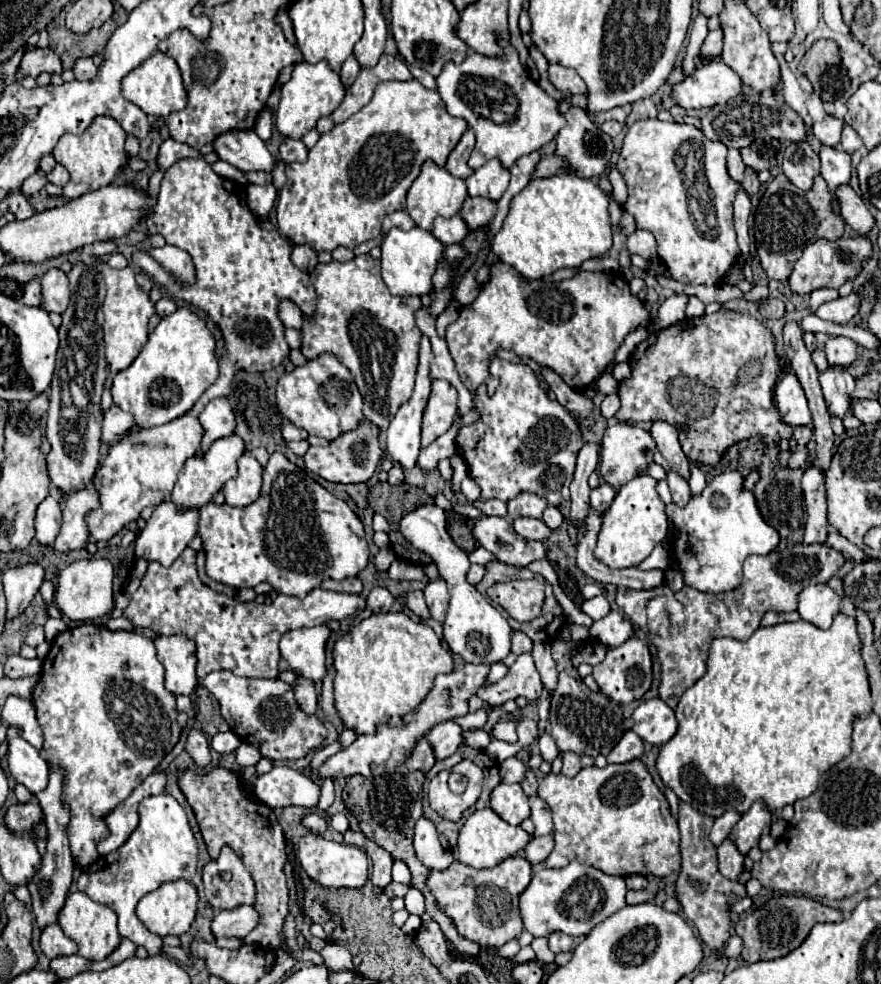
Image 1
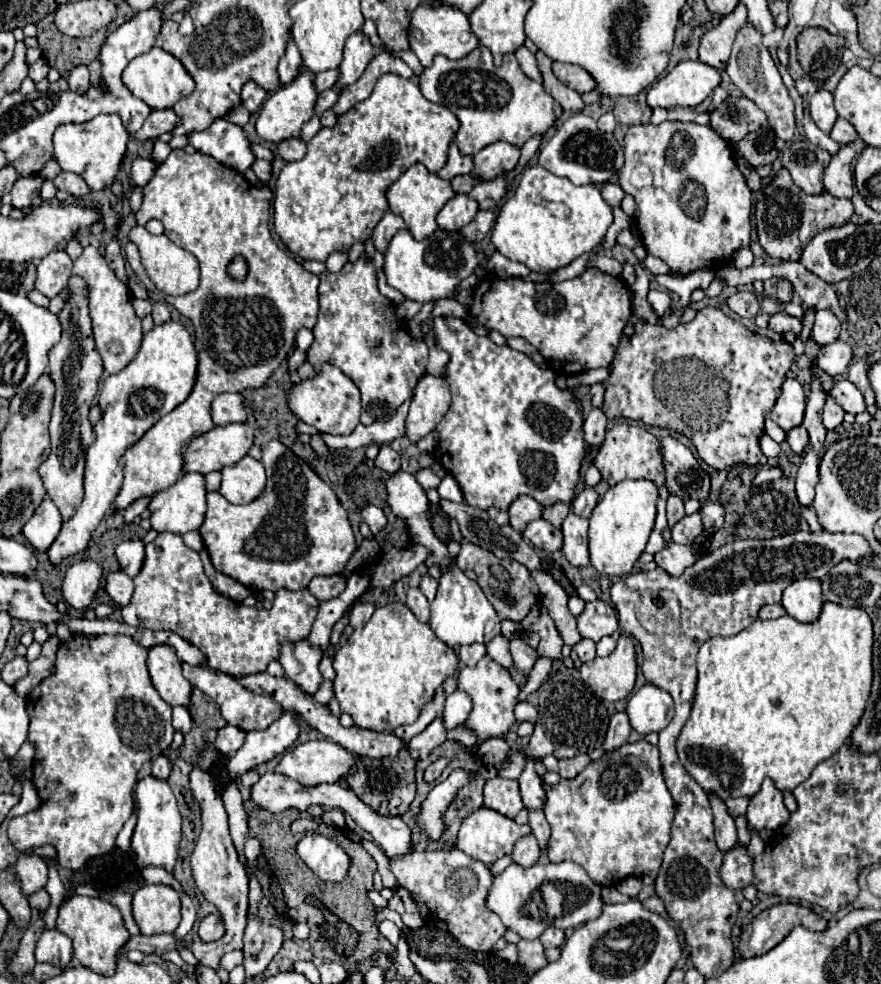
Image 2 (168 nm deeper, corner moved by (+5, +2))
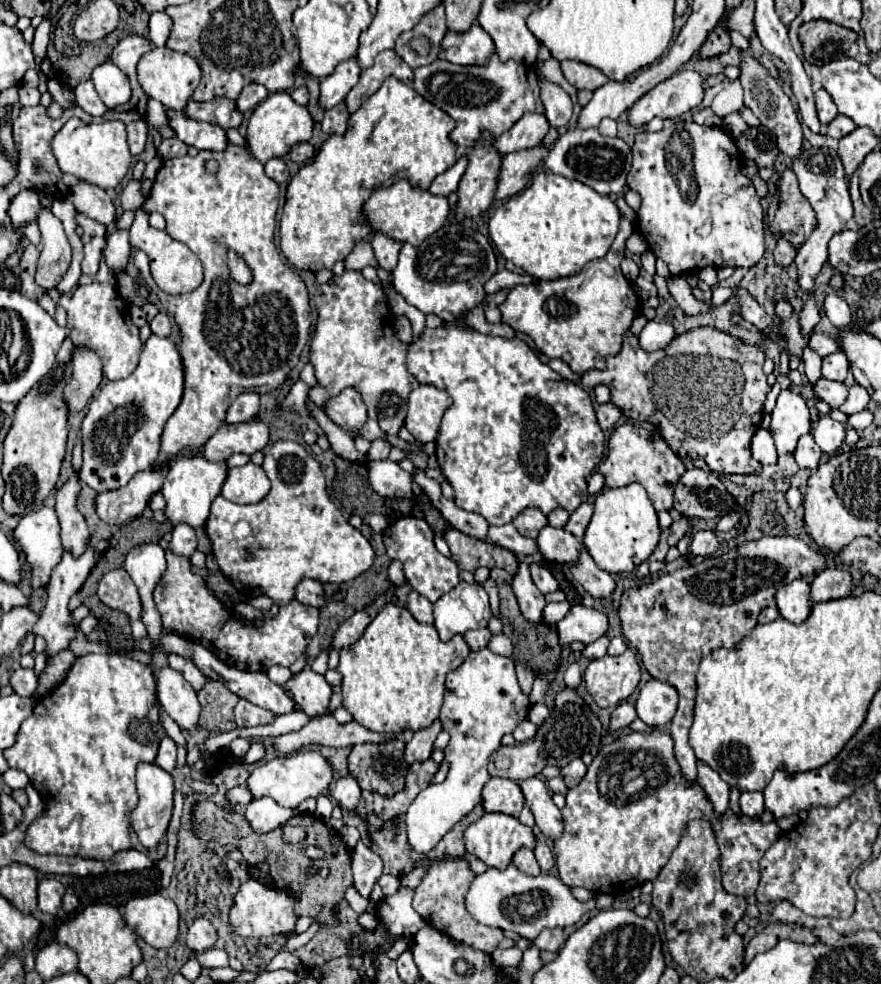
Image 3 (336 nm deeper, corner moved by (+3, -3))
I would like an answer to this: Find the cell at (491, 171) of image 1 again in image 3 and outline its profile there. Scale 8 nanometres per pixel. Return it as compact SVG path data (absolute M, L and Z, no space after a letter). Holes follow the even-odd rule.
M524 113L524 117L520 117L520 121L516 121L512 129L508 129L508 133L502 133L496 139L496 149L506 155L512 151L534 147L546 137L548 129L550 125L544 113Z

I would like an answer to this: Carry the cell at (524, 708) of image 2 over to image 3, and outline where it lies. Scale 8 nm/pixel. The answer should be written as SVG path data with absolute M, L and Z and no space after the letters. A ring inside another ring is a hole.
M536 705L536 707L532 707L532 711L528 713L528 719L530 719L532 723L536 723L536 725L542 725L548 717L550 717L550 709L548 709L546 705Z

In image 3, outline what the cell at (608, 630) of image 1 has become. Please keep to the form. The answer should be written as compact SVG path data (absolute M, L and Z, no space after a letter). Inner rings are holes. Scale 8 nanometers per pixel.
M572 605L568 617L558 621L556 629L560 633L560 645L570 645L572 641L580 641L588 645L594 643L598 637L606 635L608 621L606 615L598 609Z

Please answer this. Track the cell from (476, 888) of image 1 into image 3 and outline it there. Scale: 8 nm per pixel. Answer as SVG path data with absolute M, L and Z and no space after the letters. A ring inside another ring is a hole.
M424 859L424 861L430 861L430 871L426 873L422 883L414 891L414 909L424 917L424 921L428 921L436 929L444 931L452 939L462 941L472 949L480 949L484 953L492 953L498 947L498 943L502 941L504 933L500 929L480 925L466 911L464 897L466 897L468 887L470 887L470 883L474 879L474 873L468 869L468 863L466 861L436 863L432 859Z

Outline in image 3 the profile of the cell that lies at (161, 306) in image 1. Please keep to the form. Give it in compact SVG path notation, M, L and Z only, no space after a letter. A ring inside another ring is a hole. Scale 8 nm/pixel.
M160 311L152 321L150 321L150 329L154 335L158 337L168 337L170 335L170 321L168 315L164 311Z

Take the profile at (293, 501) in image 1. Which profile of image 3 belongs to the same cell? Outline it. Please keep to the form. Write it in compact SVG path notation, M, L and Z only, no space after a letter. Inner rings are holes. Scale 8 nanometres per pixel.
M276 441L264 457L262 469L272 481L268 497L254 505L240 505L218 495L212 503L210 517L206 521L206 533L212 541L214 559L222 575L240 591L246 599L268 595L276 605L286 605L294 599L294 587L302 579L316 579L320 583L346 583L368 571L374 563L374 549L370 541L342 517L340 509L332 503L322 469L318 461L306 453L296 441Z

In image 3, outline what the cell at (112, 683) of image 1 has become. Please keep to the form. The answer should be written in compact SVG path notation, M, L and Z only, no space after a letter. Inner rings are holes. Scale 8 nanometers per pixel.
M108 653L78 657L58 689L44 697L22 723L16 743L4 749L8 765L30 777L30 783L44 797L48 807L46 813L28 827L28 847L36 853L78 855L100 861L110 859L120 849L130 849L128 811L132 811L138 801L134 771L140 761L154 761L162 737L164 727L160 723L154 677L148 665Z

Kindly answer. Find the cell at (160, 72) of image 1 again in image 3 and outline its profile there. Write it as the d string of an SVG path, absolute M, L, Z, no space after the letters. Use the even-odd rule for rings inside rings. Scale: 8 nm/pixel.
M156 47L142 55L138 63L138 81L148 97L158 99L166 109L184 109L184 105L190 101L194 89L200 83L200 67L198 63L186 55L186 53L176 53L168 47Z

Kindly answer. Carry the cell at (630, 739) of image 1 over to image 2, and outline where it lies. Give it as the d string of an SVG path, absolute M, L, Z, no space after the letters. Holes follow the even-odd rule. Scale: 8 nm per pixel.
M616 712L610 720L610 726L608 726L608 734L606 734L606 740L604 740L604 750L612 752L614 748L620 748L622 744L626 744L630 732L632 732L632 728L630 728L626 712Z

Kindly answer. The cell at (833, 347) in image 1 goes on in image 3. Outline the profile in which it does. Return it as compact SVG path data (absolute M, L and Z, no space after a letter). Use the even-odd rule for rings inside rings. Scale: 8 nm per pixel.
M842 351L824 357L822 361L822 377L830 381L844 381L848 375L848 359Z

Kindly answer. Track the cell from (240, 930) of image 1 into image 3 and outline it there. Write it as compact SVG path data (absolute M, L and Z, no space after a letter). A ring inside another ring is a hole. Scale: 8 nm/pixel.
M198 917L190 923L188 927L188 935L186 935L186 943L190 949L194 949L196 953L202 953L206 949L210 949L218 939L218 933L214 929L214 925L204 919L204 917Z

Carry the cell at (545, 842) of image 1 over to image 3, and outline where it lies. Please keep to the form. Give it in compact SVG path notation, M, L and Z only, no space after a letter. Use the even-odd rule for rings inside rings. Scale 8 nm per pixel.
M520 849L516 851L514 859L512 859L512 865L518 867L522 873L526 875L540 875L540 867L536 863L536 857L534 857L534 851L532 849Z

